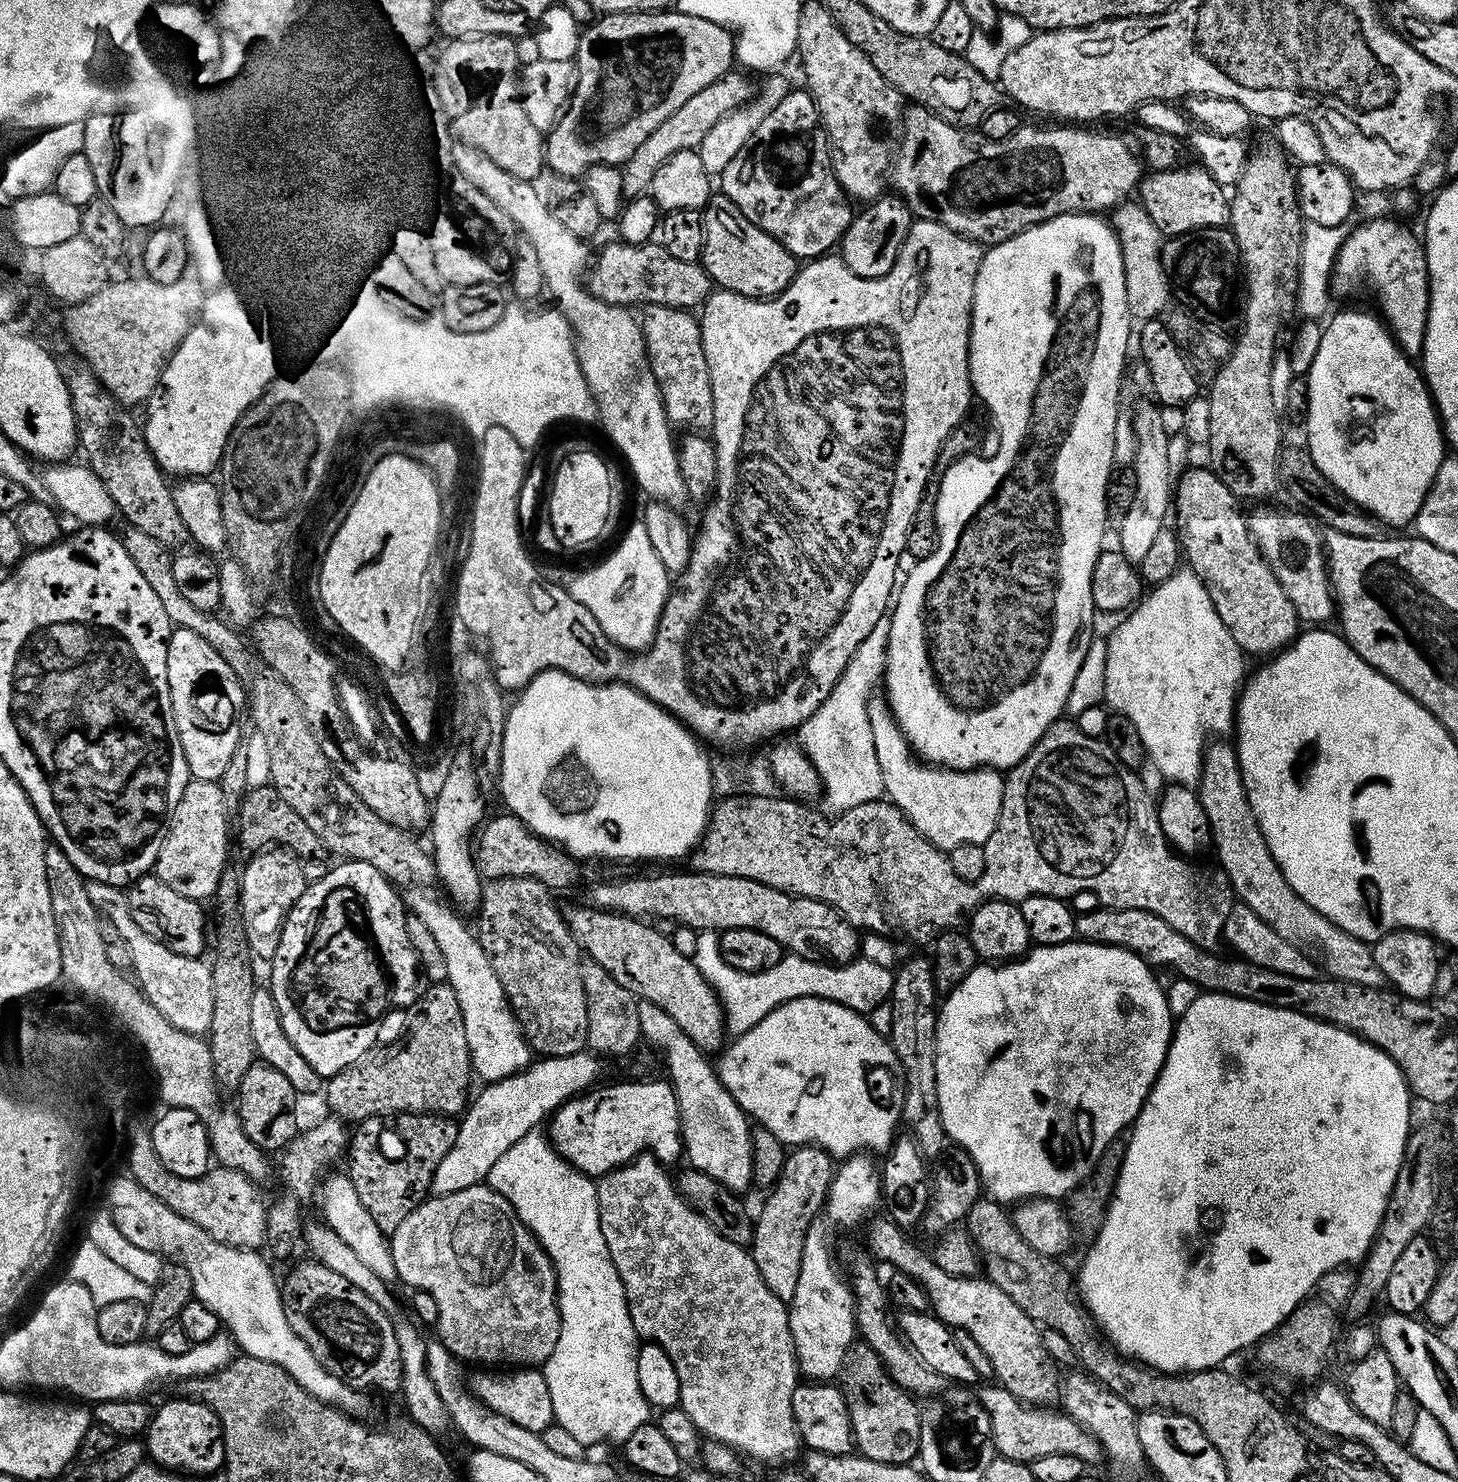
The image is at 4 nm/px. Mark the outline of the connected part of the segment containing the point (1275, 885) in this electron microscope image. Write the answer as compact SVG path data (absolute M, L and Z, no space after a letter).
M1212 742L1204 749L1204 765L1198 781L1198 795L1202 802L1202 810L1206 810L1206 818L1210 822L1214 853L1219 867L1230 878L1235 899L1241 904L1250 906L1262 922L1269 924L1279 936L1286 938L1296 948L1317 952L1324 956L1320 964L1325 973L1333 980L1358 982L1362 986L1381 987L1385 983L1382 970L1378 970L1378 962L1374 962L1369 941L1359 940L1346 930L1334 926L1318 910L1314 910L1288 885L1278 862L1274 862L1274 854L1266 846L1266 838L1262 838L1262 830L1254 818L1254 810L1250 810L1250 802L1246 798L1246 786L1242 782L1242 770L1236 757L1236 749L1231 743Z

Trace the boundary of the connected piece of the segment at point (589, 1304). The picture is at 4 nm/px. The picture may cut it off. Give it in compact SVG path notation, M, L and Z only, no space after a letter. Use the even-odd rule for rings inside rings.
M543 1131L528 1132L494 1166L486 1183L502 1194L514 1206L516 1217L534 1234L552 1259L556 1271L556 1290L560 1302L560 1333L554 1354L542 1365L546 1386L550 1390L550 1402L554 1402L555 1423L578 1438L586 1446L592 1444L616 1444L622 1446L638 1426L649 1423L650 1405L638 1386L638 1354L640 1344L626 1302L622 1278L614 1270L610 1250L606 1250L606 1238L602 1238L602 1226L598 1222L597 1181L571 1168L556 1153L552 1141Z

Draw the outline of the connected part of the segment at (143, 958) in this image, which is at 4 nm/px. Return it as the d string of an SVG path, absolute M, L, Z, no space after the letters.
M97 880L87 881L85 888L87 897L97 913L107 923L112 924L129 944L132 968L134 973L136 972L134 980L140 991L166 1016L167 1022L172 1023L178 1030L203 1037L211 1026L211 1014L214 1009L211 967L207 963L204 965L203 959L176 954L169 946L148 937L131 917L128 897L121 889Z

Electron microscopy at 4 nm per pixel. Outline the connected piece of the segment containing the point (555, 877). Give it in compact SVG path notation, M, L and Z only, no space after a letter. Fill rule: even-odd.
M511 814L485 819L474 836L476 868L485 881L507 876L529 876L542 882L550 890L568 888L580 876L581 865L575 856L564 851L559 844L552 844L536 836ZM580 867L580 868L579 868Z

